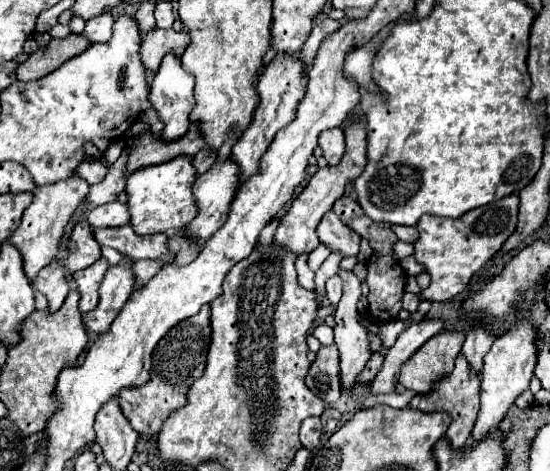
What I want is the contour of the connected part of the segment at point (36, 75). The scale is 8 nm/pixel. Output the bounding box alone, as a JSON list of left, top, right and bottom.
[16,33,90,83]

